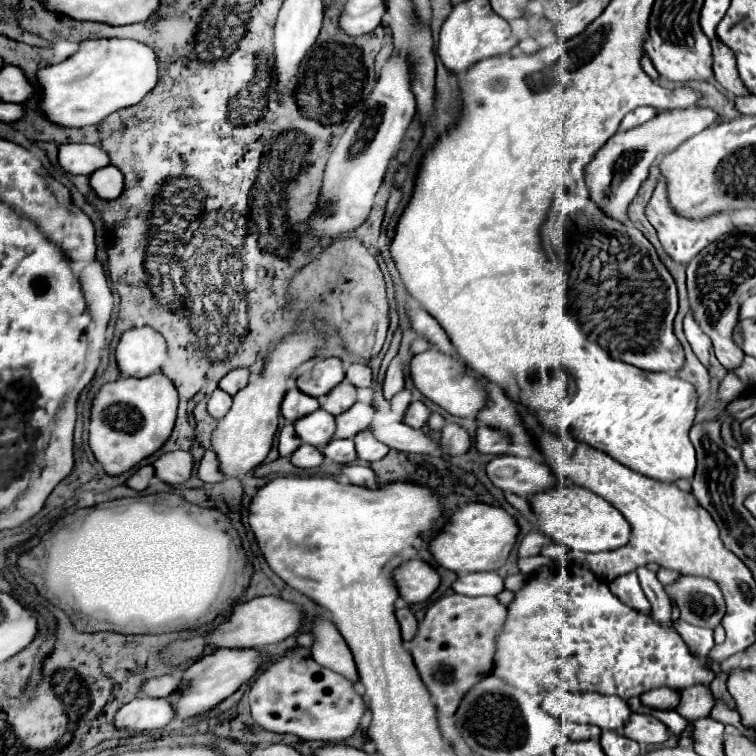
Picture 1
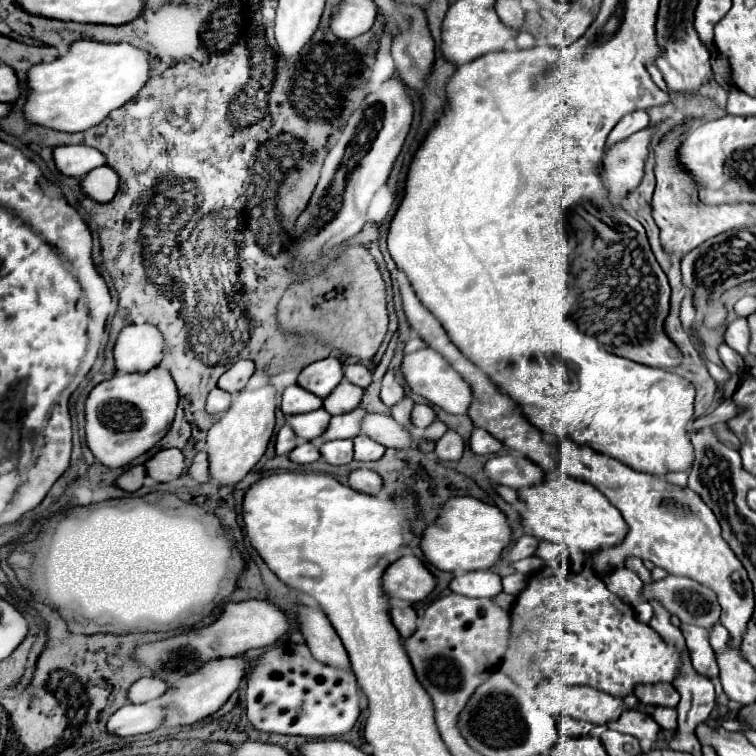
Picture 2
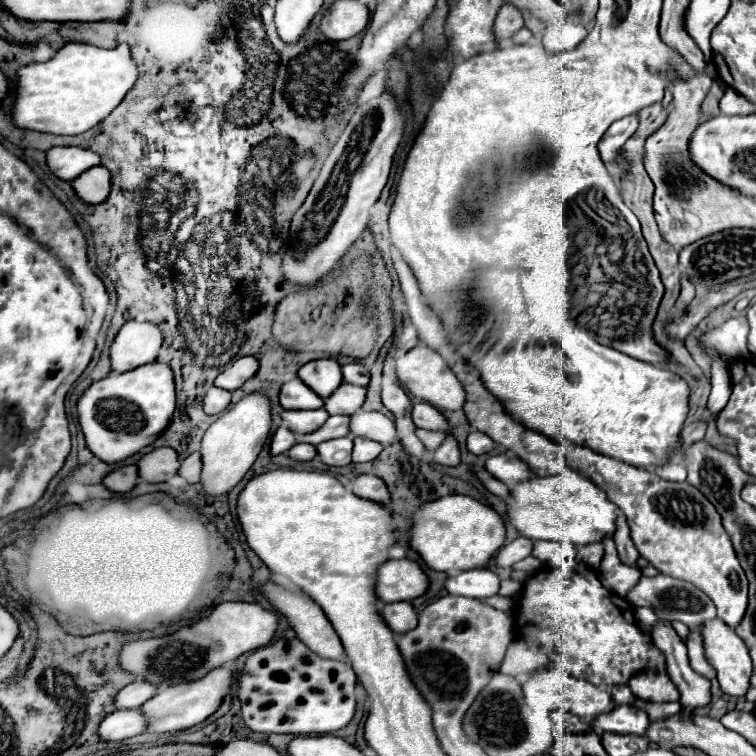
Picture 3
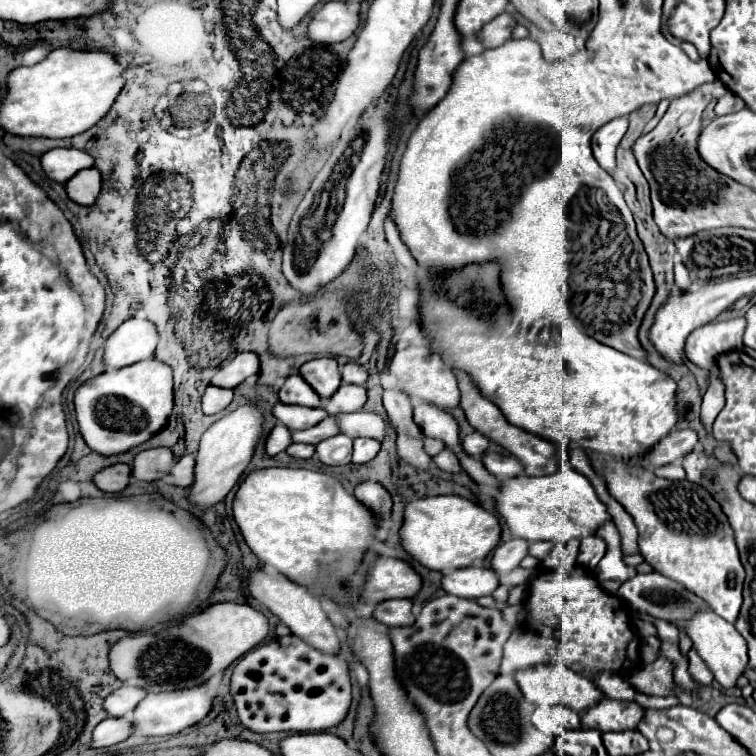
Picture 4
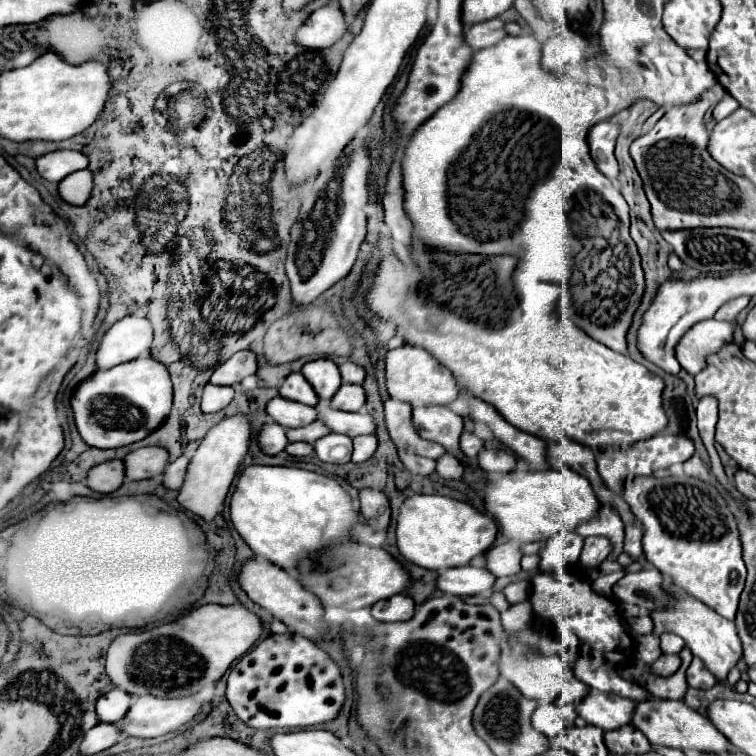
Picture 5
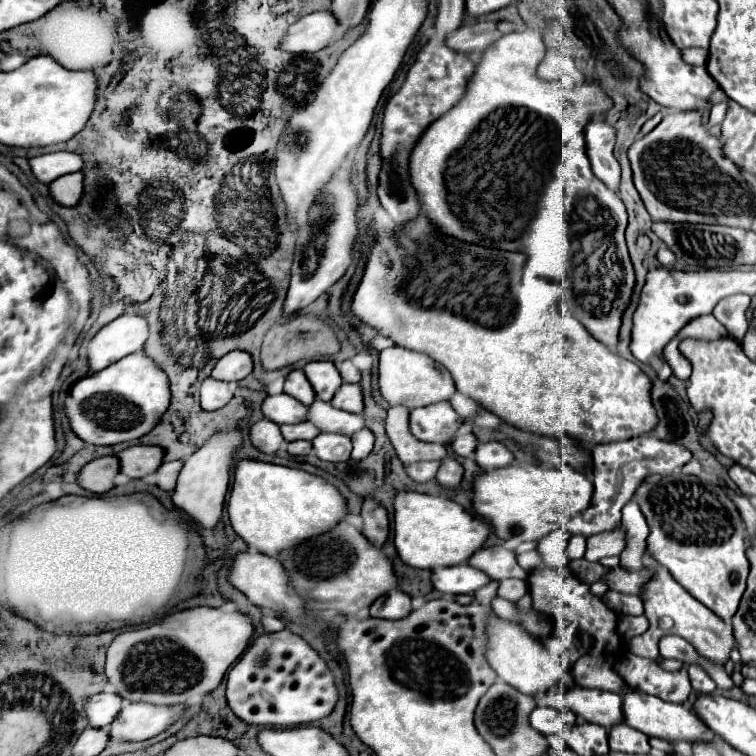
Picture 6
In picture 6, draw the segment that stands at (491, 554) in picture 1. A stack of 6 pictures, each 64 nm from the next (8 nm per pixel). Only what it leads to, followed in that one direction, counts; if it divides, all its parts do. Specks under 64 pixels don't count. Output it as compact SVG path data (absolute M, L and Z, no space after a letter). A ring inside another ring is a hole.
M398 492L394 496L394 518L398 536L398 556L414 568L440 568L456 566L468 560L480 546L484 546L490 526L466 512L460 504L420 492Z

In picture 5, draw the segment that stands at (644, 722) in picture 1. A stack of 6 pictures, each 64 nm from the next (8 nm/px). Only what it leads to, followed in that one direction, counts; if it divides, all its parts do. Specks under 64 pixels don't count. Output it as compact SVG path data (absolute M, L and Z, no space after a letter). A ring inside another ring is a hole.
M588 692L582 700L574 704L578 716L586 724L598 726L602 730L616 730L632 722L632 700L616 696L616 694L606 694L606 692Z

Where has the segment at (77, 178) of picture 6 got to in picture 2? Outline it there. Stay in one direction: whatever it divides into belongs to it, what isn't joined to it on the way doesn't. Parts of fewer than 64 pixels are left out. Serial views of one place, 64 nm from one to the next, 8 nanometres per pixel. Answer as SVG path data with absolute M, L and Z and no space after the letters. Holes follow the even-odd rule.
M100 166L80 180L80 188L96 202L110 202L118 190L118 182L118 174L110 166Z

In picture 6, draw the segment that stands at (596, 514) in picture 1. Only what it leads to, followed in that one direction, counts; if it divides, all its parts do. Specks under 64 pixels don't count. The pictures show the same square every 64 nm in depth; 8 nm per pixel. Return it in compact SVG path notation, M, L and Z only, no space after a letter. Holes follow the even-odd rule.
M510 464L492 472L482 472L472 482L472 508L486 520L500 540L540 540L552 530L566 526L574 514L590 506L594 486L578 470L542 468L542 464ZM582 480L582 488L580 488ZM582 490L582 492L580 492Z

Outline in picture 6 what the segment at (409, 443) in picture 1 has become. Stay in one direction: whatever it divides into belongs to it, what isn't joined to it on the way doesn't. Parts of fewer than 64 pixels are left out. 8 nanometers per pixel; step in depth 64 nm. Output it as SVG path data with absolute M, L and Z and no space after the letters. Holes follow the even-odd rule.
M314 400L308 406L306 420L312 422L320 432L336 432L344 436L352 436L356 430L366 426L362 414L340 412L338 408L332 408L332 404L322 400Z

